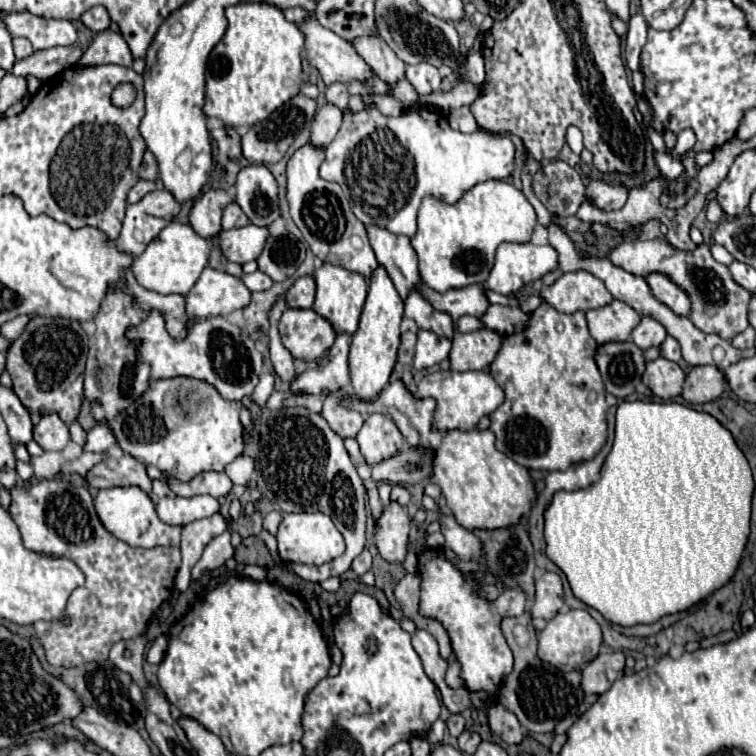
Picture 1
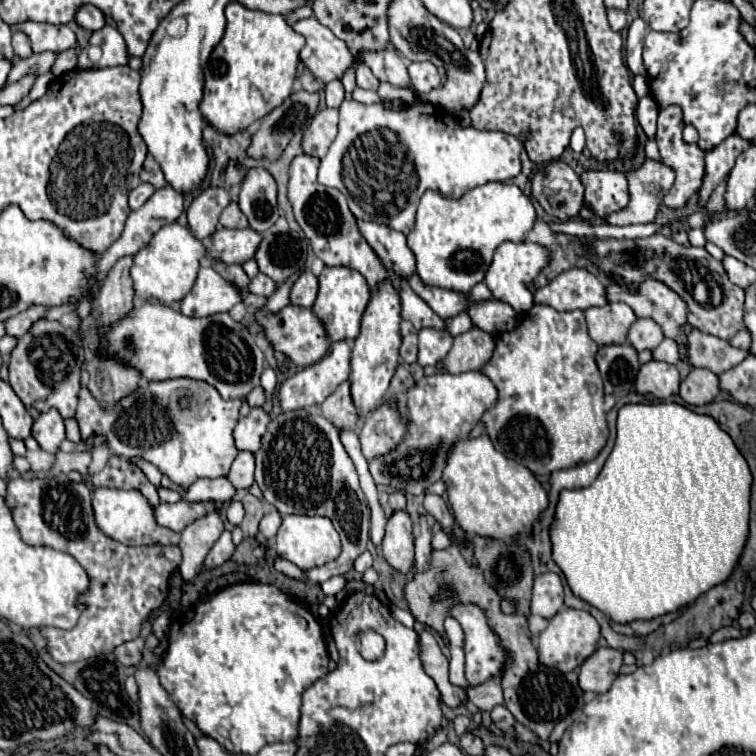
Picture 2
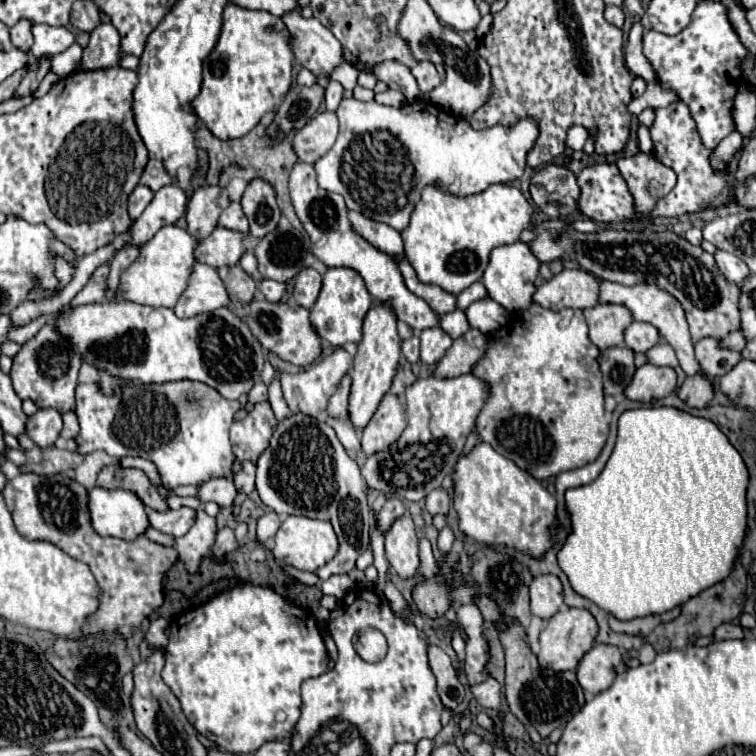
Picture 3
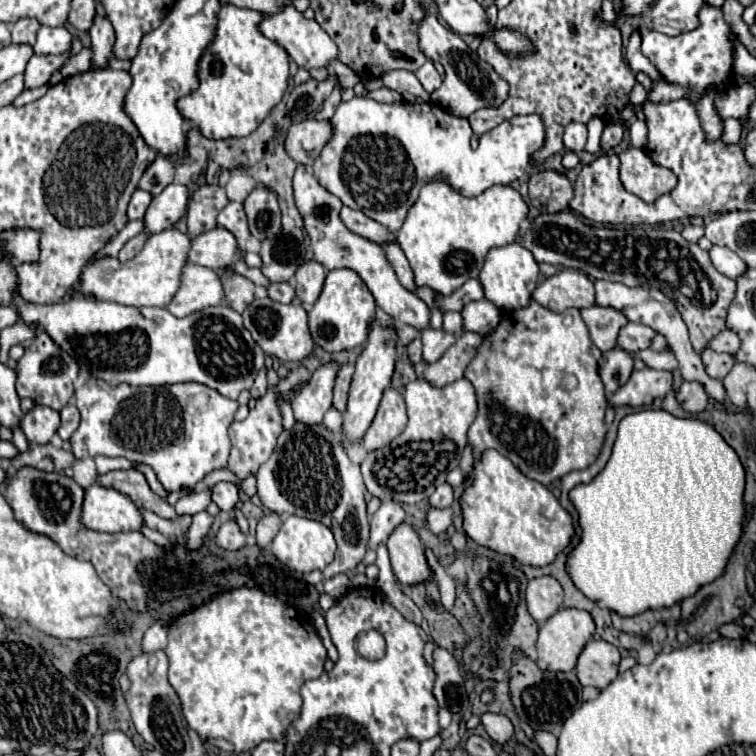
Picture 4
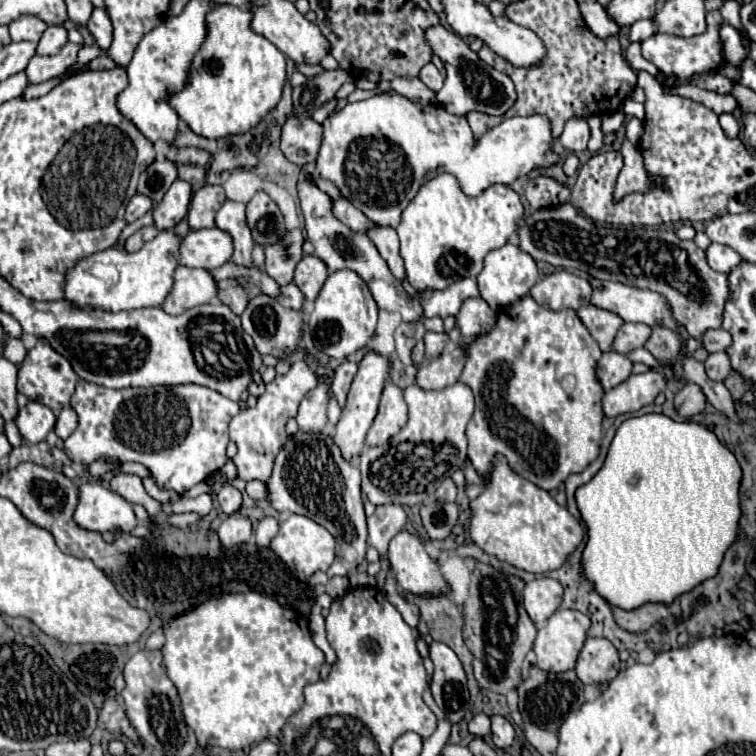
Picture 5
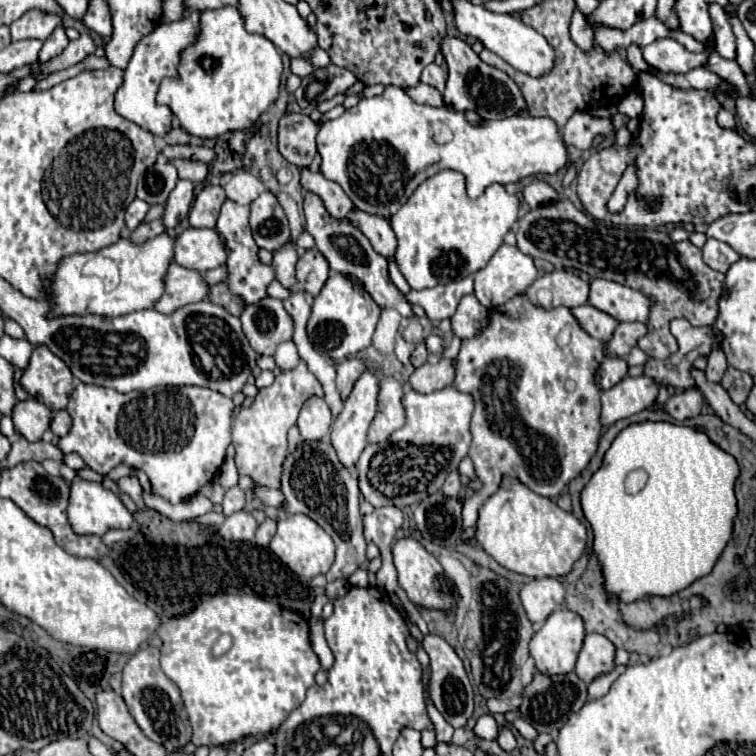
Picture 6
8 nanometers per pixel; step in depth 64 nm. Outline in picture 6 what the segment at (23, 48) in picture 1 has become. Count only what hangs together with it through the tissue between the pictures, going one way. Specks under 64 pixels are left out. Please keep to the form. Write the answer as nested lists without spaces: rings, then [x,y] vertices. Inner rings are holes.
[[[28,10],[24,16],[20,16],[16,22],[10,24],[10,32],[12,32],[12,40],[24,40],[24,38],[46,40],[60,24],[62,24],[62,16],[56,12]]]

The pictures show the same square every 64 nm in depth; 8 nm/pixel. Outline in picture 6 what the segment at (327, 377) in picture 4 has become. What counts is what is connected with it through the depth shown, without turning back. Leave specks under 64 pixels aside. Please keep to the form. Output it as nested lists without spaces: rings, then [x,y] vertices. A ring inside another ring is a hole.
[[[312,396],[312,400],[308,400],[302,406],[300,416],[298,416],[298,430],[300,430],[302,438],[308,442],[322,440],[326,436],[330,424],[332,424],[332,414],[330,414],[328,404],[322,398]]]

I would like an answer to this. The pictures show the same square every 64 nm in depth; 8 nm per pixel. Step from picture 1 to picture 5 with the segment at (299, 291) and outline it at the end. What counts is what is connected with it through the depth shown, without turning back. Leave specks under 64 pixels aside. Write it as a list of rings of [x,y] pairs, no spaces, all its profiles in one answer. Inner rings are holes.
[[[310,254],[310,256],[304,256],[298,266],[296,266],[296,272],[294,272],[294,282],[296,286],[304,292],[306,300],[316,300],[322,284],[326,282],[328,278],[328,266],[316,256],[316,254]]]

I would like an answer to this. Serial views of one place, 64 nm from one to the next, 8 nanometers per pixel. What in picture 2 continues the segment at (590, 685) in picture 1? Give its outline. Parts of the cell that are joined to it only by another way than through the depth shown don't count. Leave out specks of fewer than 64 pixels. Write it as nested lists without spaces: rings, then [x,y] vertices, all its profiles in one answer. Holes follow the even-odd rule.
[[[596,648],[580,666],[580,688],[584,692],[606,692],[622,666],[622,652],[616,648]]]

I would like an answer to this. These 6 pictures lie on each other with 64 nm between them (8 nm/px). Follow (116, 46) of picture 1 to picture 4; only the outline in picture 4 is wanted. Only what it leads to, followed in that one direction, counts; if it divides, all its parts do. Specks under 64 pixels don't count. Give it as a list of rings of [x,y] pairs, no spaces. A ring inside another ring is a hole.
[[[96,16],[90,28],[90,36],[92,36],[92,50],[94,50],[92,68],[106,68],[114,44],[114,30],[110,20],[106,16]]]

